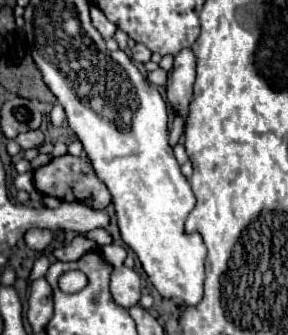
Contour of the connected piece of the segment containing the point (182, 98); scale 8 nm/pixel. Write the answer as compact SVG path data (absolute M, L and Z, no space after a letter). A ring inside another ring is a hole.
M183 48L175 56L175 66L169 72L169 82L167 82L167 98L173 106L175 112L187 116L189 102L193 96L193 82L195 82L195 66L197 58L193 56L191 48Z

